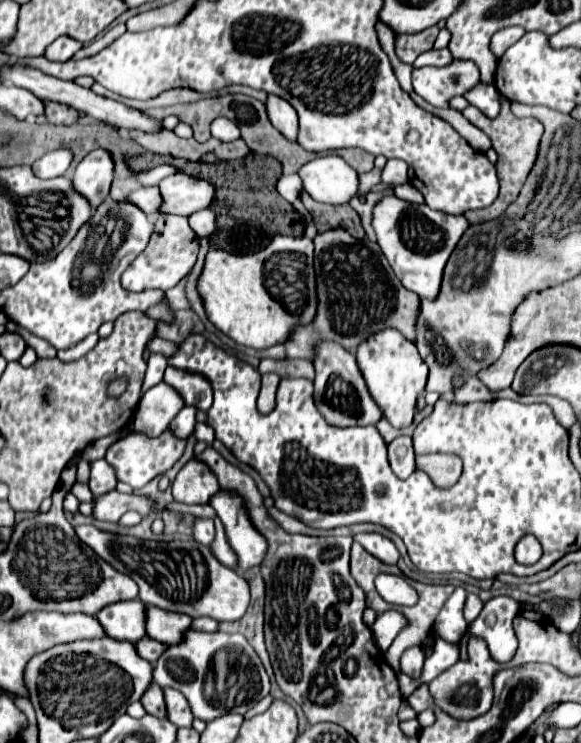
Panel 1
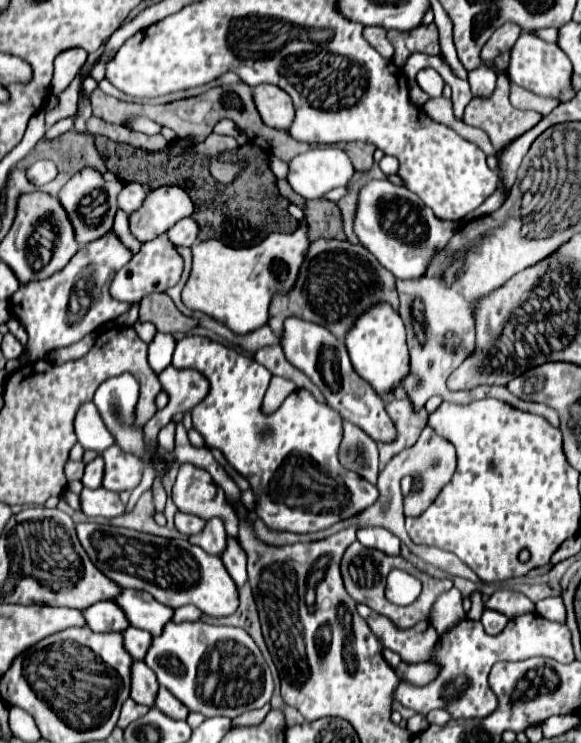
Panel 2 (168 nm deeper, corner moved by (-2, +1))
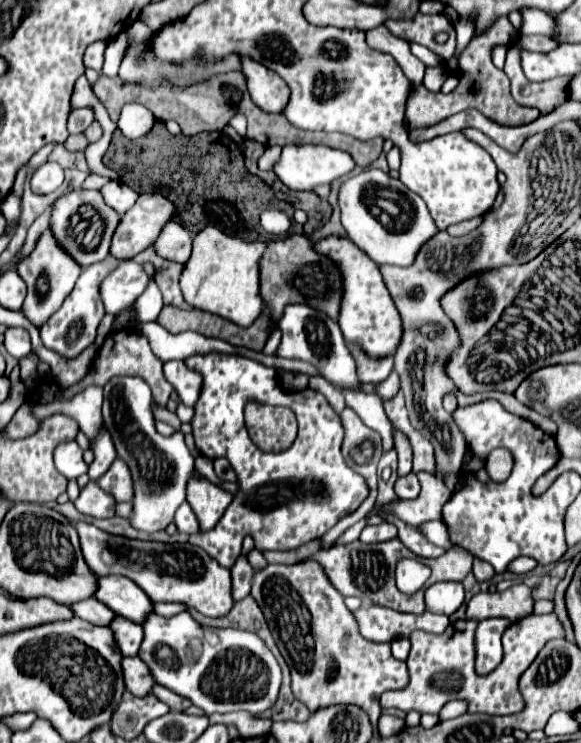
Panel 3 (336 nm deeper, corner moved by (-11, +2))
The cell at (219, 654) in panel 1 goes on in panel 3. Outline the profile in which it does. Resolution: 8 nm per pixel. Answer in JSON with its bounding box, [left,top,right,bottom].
[138,611,280,715]

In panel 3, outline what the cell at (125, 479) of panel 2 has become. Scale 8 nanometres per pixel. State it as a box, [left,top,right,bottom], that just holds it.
[98,459,132,503]

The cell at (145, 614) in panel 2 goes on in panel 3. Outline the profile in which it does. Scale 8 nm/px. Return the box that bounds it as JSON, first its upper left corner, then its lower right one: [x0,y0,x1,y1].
[94,575,152,623]

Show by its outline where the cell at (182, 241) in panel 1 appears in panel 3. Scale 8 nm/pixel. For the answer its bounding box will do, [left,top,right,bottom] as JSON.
[100,261,148,315]

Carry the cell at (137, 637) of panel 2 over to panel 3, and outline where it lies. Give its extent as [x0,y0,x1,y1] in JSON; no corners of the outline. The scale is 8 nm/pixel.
[108,615,144,657]

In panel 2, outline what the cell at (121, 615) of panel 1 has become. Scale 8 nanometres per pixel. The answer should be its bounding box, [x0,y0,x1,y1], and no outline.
[83,600,131,632]

